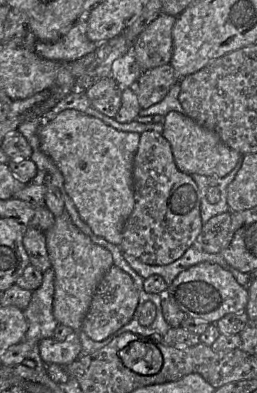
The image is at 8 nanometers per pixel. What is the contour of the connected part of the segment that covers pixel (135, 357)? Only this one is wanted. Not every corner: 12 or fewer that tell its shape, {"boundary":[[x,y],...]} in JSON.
{"boundary":[[133,341],[119,357],[140,375],[158,373],[163,356],[148,341]]}

